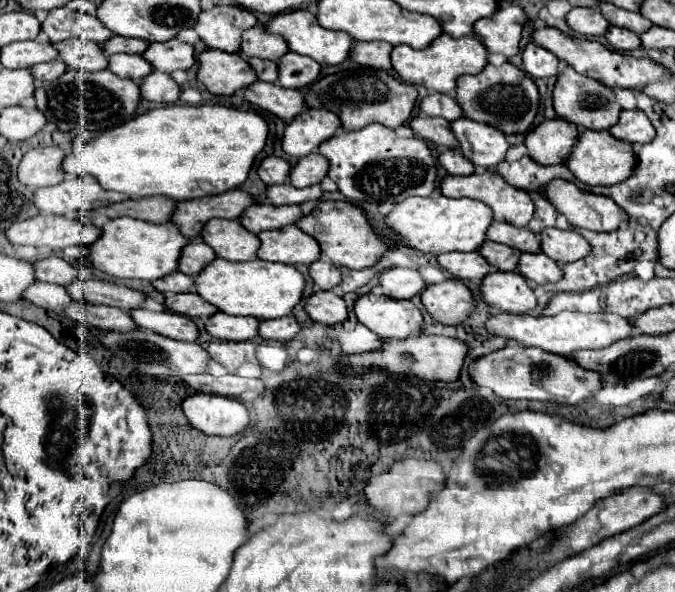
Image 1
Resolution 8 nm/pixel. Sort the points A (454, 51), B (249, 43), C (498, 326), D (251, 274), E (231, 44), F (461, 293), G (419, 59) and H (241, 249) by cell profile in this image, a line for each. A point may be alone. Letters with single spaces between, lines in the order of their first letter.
A G
B
C
D
E
F
H

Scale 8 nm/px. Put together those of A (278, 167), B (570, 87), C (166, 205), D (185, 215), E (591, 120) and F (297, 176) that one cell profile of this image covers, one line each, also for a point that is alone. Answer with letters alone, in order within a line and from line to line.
A
B E
C
D
F

